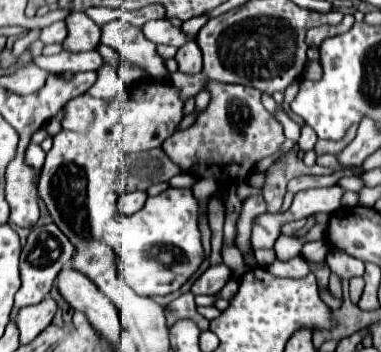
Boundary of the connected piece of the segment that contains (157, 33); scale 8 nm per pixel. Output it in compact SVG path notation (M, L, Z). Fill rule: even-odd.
M157 19L157 21L145 23L143 25L143 33L155 45L165 43L165 45L173 45L173 47L183 47L187 41L195 39L193 35L183 33L179 27L173 27L167 19Z

